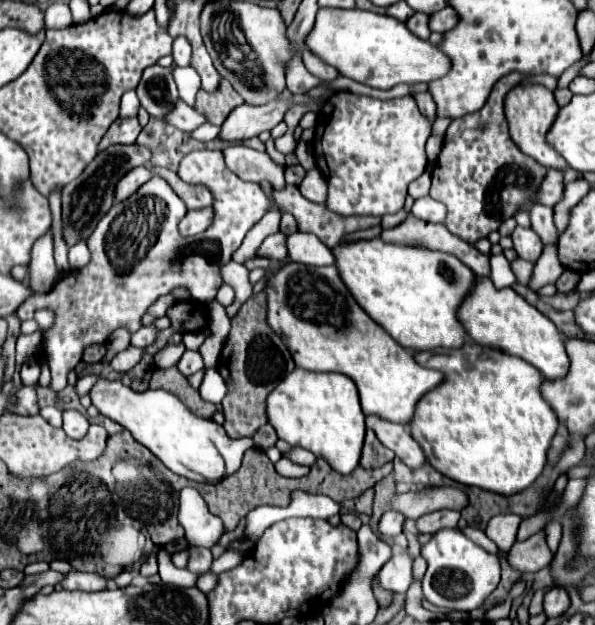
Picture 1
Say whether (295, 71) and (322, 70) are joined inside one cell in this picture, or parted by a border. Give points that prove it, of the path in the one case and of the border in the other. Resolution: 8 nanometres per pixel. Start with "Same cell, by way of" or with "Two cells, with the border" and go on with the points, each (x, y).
Two cells, with the border (301, 57), (306, 69), (314, 77), (321, 80), (321, 84)

